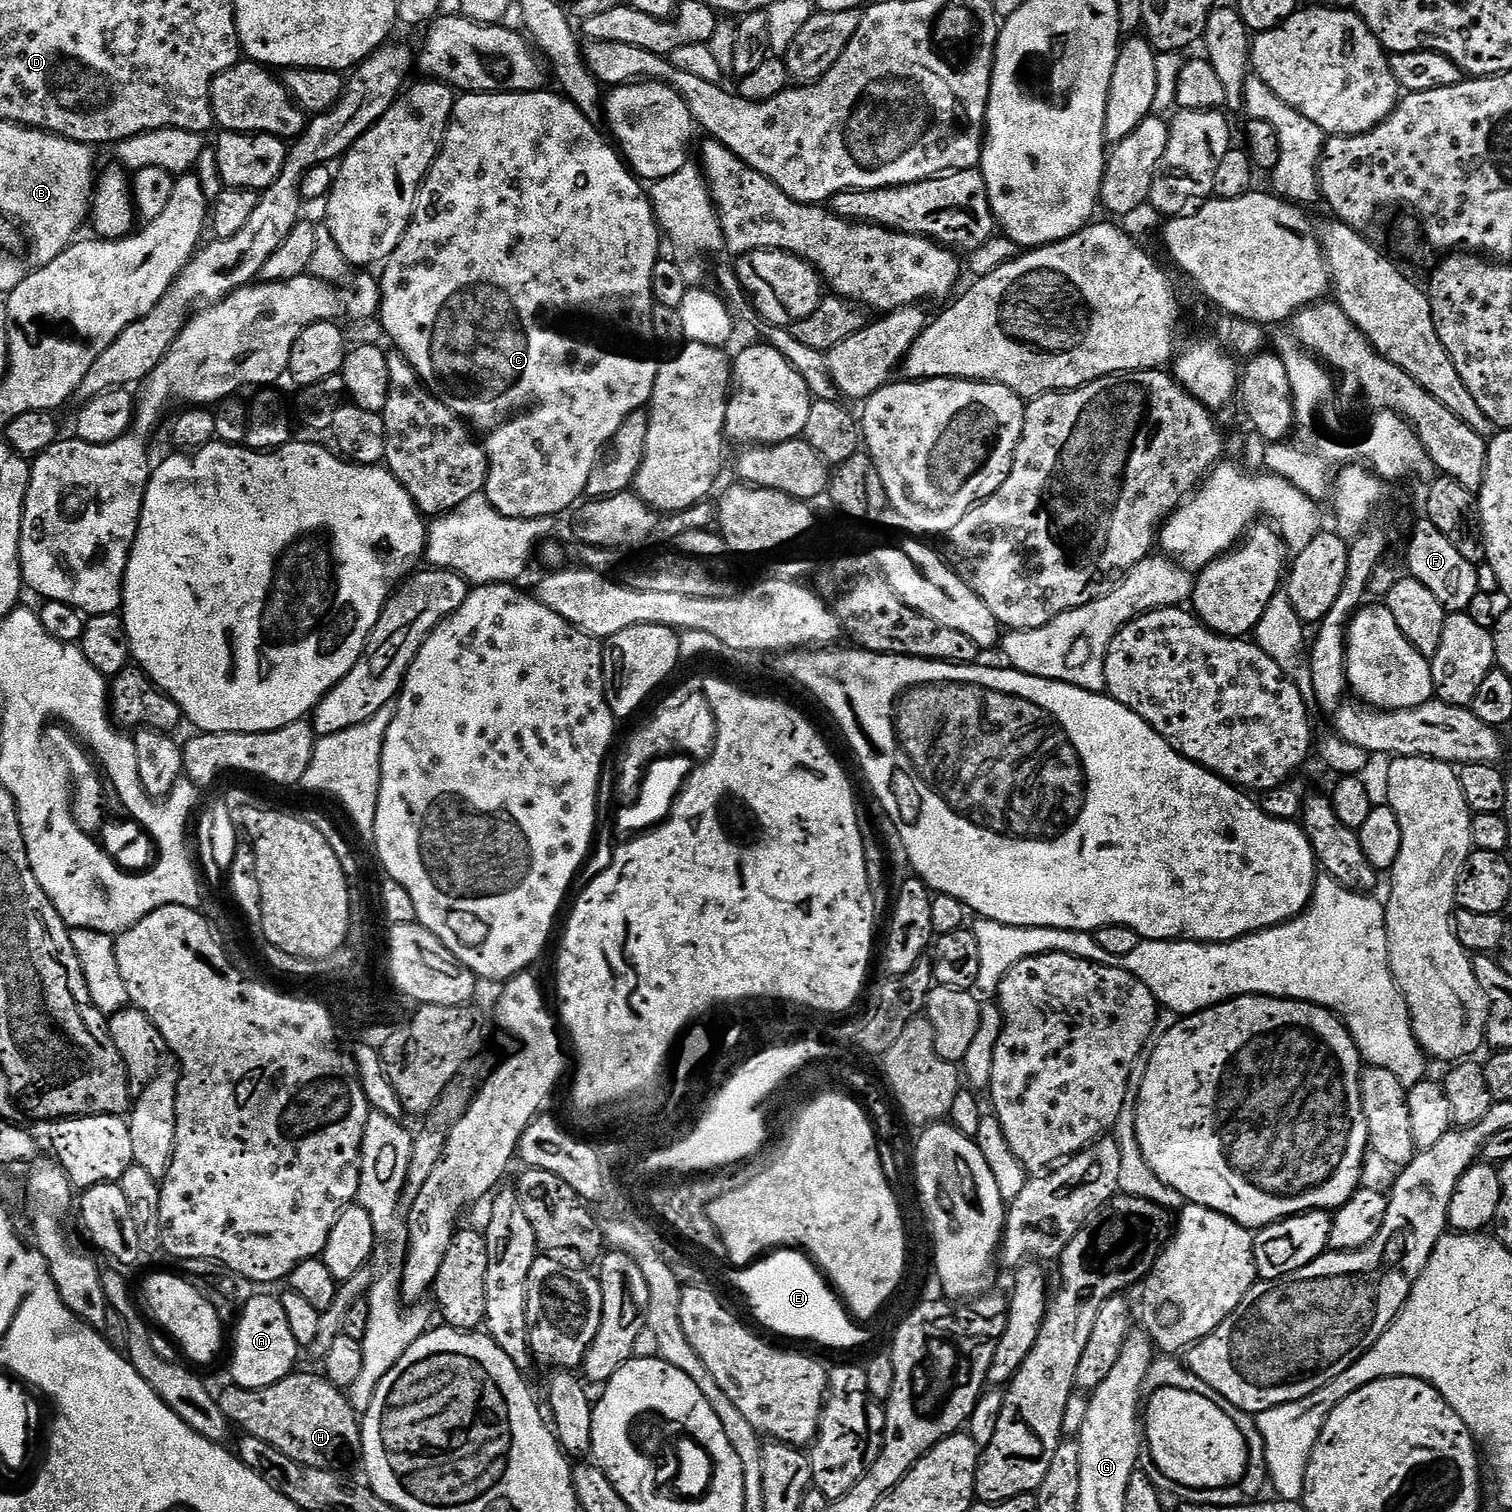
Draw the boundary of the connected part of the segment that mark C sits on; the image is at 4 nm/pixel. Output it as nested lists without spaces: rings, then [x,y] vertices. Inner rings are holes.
[[[548,91],[470,92],[453,103],[444,144],[420,186],[412,221],[394,254],[384,261],[384,273],[378,276],[378,321],[383,335],[392,339],[391,347],[408,359],[424,387],[479,433],[488,456],[488,480],[484,483],[483,495],[488,497],[494,510],[523,520],[556,518],[559,512],[567,513],[584,496],[594,466],[600,463],[604,449],[614,434],[618,434],[622,422],[626,422],[630,414],[641,411],[652,399],[658,367],[657,361],[652,361],[644,349],[648,315],[654,303],[651,275],[662,256],[662,233],[652,213],[649,193],[630,171],[621,153],[600,137],[601,129],[591,124],[563,95],[555,96]]]

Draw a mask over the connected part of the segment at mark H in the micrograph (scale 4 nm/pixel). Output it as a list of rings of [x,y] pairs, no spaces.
[[[293,1371],[286,1377],[269,1388],[238,1388],[228,1386],[224,1393],[219,1393],[218,1399],[222,1414],[228,1420],[229,1425],[236,1424],[241,1433],[262,1438],[262,1442],[270,1442],[274,1450],[282,1450],[286,1458],[294,1458],[302,1466],[314,1466],[315,1468],[335,1469],[336,1464],[344,1464],[352,1455],[357,1455],[362,1444],[362,1420],[349,1397],[341,1389],[326,1379],[323,1375],[315,1376],[312,1372]]]

